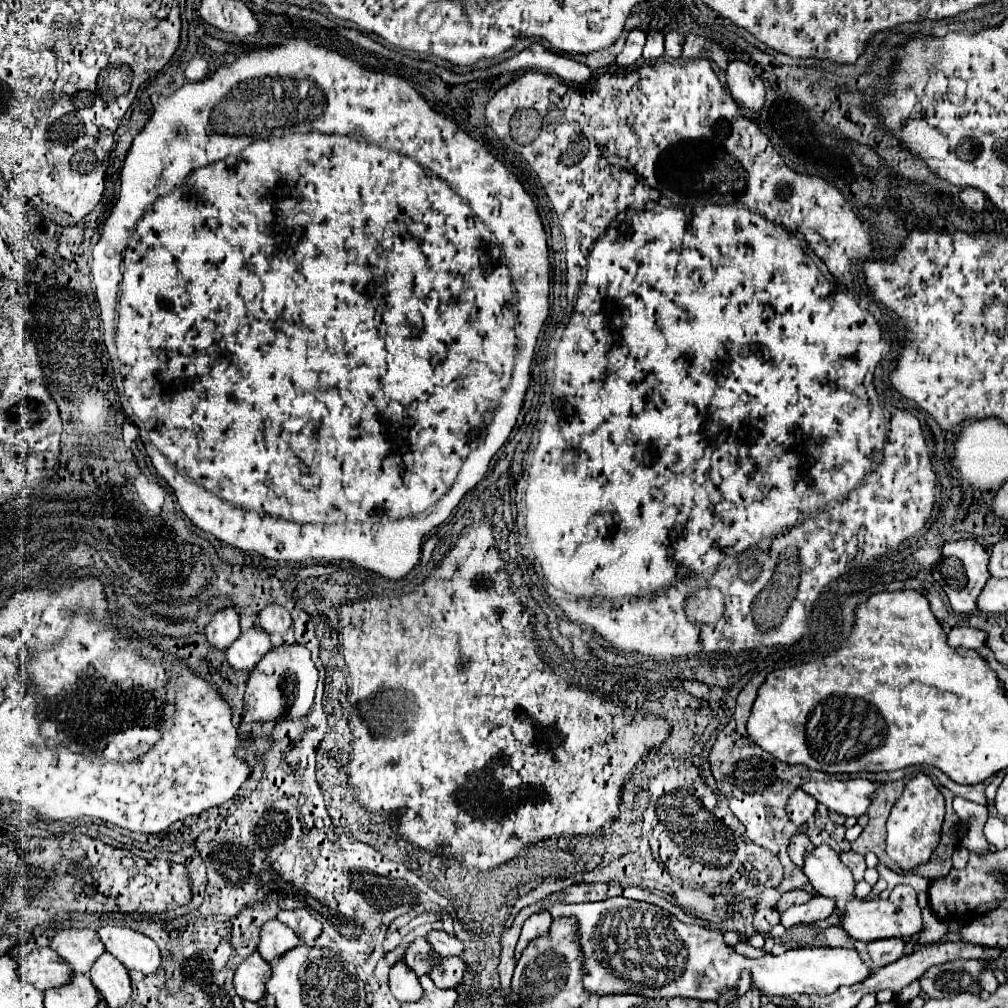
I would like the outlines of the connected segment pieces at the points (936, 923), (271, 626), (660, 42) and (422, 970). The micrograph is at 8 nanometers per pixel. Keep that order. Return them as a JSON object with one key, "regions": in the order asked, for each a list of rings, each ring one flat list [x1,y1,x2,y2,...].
{"regions":[[[930,906,922,909,924,933,920,935,919,944,922,946,938,943,948,931,947,924,938,920]],[[276,603,266,605,260,611,260,627,264,627,266,633,280,633,280,635,284,635,290,625,292,625,290,613,284,607,276,605]],[[650,29,650,31,646,33,646,45,644,45,642,57,644,57,646,61,656,61,656,59,660,59,662,55,664,55,664,37,662,37,662,33]],[[416,937,404,955,404,963,416,973,426,975,428,973,428,953,434,953,432,947,428,947,428,941,424,937]]]}

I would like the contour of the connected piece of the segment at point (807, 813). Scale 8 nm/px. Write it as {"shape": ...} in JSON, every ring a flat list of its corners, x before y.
{"shape":[[796,789,794,795,788,799,786,813,788,813,788,817,792,819,792,823,796,827,802,827,802,825,806,825,814,817,816,805,818,803,808,793,804,793,802,789]]}

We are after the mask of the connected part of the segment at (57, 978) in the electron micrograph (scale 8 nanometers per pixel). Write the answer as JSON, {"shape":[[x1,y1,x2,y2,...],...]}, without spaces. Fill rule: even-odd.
{"shape":[[40,947,18,961,16,973,36,989,44,991,48,987,64,985,72,969,64,963,64,959,60,959,60,955,56,955,56,951,50,947]]}

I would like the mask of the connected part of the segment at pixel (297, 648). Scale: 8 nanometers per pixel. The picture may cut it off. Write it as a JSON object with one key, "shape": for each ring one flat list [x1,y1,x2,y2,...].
{"shape":[[284,643,280,647,272,647,250,671,250,677,246,681,244,721,266,723,270,719,282,719,282,717,298,719,300,715,306,715,314,701,316,681,318,681,318,671,314,667,314,661,310,659,310,651,304,645]]}

